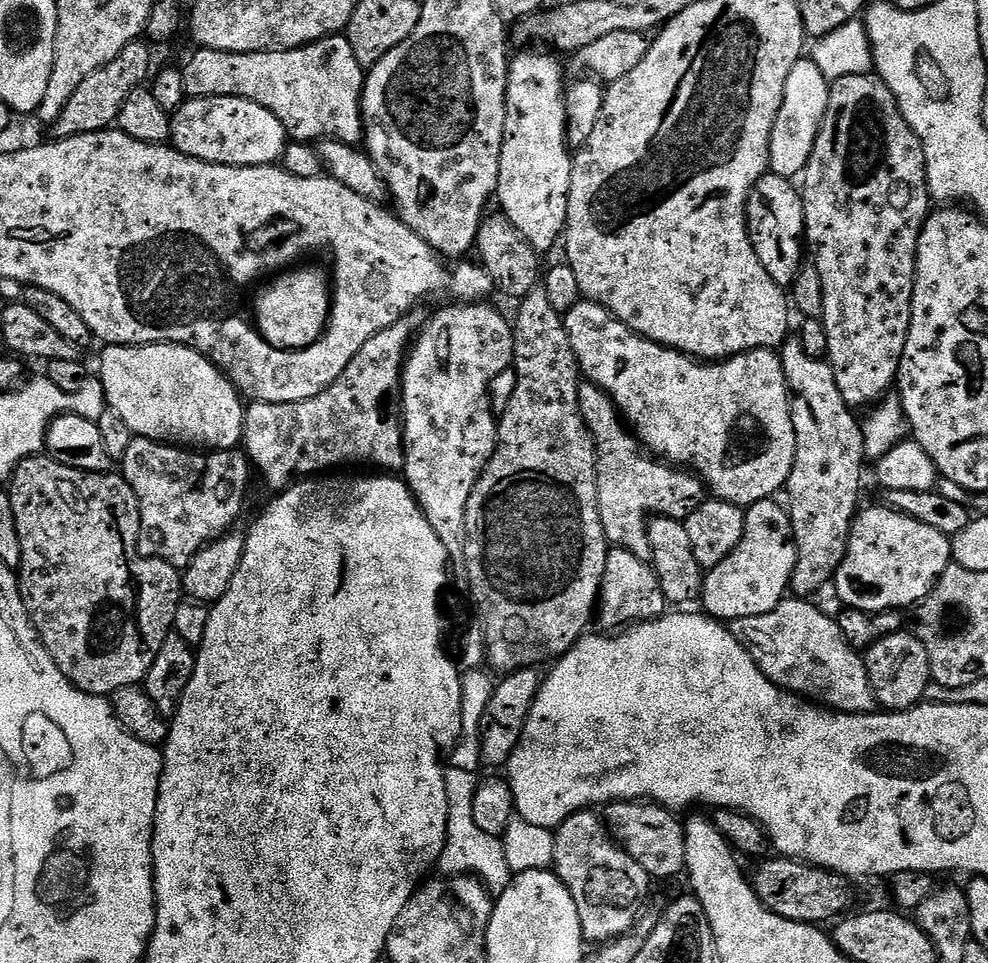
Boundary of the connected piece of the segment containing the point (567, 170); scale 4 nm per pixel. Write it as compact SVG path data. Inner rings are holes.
M520 50L511 57L508 66L508 89L506 90L506 126L502 142L502 158L498 170L498 186L494 196L500 199L499 211L512 224L535 252L547 254L552 247L561 243L564 227L568 225L568 195L573 153L568 147L566 118L568 109L564 103L566 79L555 55L544 50Z

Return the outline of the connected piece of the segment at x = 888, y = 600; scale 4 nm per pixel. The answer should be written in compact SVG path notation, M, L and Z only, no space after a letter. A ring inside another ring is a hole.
M881 506L857 511L848 549L834 577L836 596L844 608L863 612L911 609L931 593L952 563L952 541L942 530Z

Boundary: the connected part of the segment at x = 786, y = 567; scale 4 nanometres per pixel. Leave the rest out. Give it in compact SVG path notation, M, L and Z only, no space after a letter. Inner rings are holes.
M769 498L747 505L742 542L734 546L730 558L707 569L702 593L703 611L707 615L721 622L754 618L758 614L770 614L770 610L785 599L796 565L796 540L792 537L792 520L787 507L776 502Z

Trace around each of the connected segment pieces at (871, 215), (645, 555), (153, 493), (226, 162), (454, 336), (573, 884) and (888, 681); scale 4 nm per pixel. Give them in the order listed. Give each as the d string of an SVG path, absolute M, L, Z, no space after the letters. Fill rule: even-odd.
M875 74L838 78L831 81L828 89L828 105L810 162L802 173L802 195L804 198L804 235L811 259L822 278L822 298L824 299L824 329L828 339L828 365L834 370L834 382L838 382L838 391L853 410L875 406L893 391L896 375L902 362L902 350L906 350L906 338L910 334L912 317L912 295L916 285L916 251L922 226L930 215L930 197L928 195L928 175L926 174L926 154L922 142L906 122L890 86Z
M591 382L578 386L578 406L586 430L590 430L596 447L596 489L598 514L609 545L630 550L637 558L651 561L648 521L654 516L671 520L688 519L706 499L703 480L688 470L681 470L649 453L624 422L612 397Z
M137 436L130 442L122 461L122 475L130 482L130 490L138 498L140 507L140 531L150 547L151 555L160 557L176 569L187 568L188 563L214 540L229 531L228 528L240 516L244 499L248 496L248 472L250 461L240 450L212 450L205 454L184 446L166 444L159 440L147 440Z
M194 96L184 104L172 117L171 147L178 149L190 158L198 158L202 162L221 164L222 166L269 166L275 165L284 155L284 147L290 143L288 131L258 102L250 102L250 98L234 98L233 96Z
M456 302L433 315L420 329L404 361L400 378L402 397L402 429L404 431L403 479L415 496L426 522L430 522L438 542L446 546L449 557L456 558L464 550L466 502L496 449L497 417L488 400L488 387L502 370L512 367L513 325L488 302Z
M592 810L570 814L570 818L566 818L566 822L559 824L553 831L553 840L554 856L551 867L556 877L566 886L566 890L570 890L574 906L578 906L578 918L582 922L585 941L592 943L593 940L593 945L599 946L630 931L642 915L650 878L646 870L642 870L642 866L638 866L638 862L634 862L634 858L630 858L630 854L608 835L603 819Z
M908 630L890 634L867 649L864 665L877 705L890 712L907 712L916 707L924 700L928 685L933 683L930 654L926 654L926 646L922 646L920 639Z

